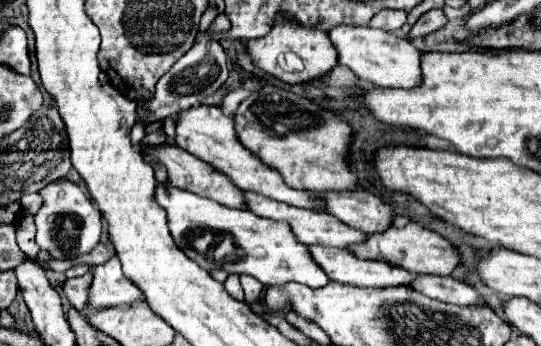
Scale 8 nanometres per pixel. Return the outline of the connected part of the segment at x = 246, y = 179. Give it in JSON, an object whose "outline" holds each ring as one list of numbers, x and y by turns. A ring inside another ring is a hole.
{"outline":[[193,106,193,108,177,114,177,118,175,118,175,146,201,158,203,162,207,162,215,170,221,170,221,174,229,176,231,182,235,186,239,186,241,190,253,190,253,192,263,194,267,198,287,202,287,204,299,206,299,208,313,208,313,210,323,208,323,204,317,202,311,192,301,192,301,190,289,188,275,170,271,170,269,166,263,166,257,156,253,156,249,150,245,150,237,140,233,120,229,116,225,116,219,106]]}

